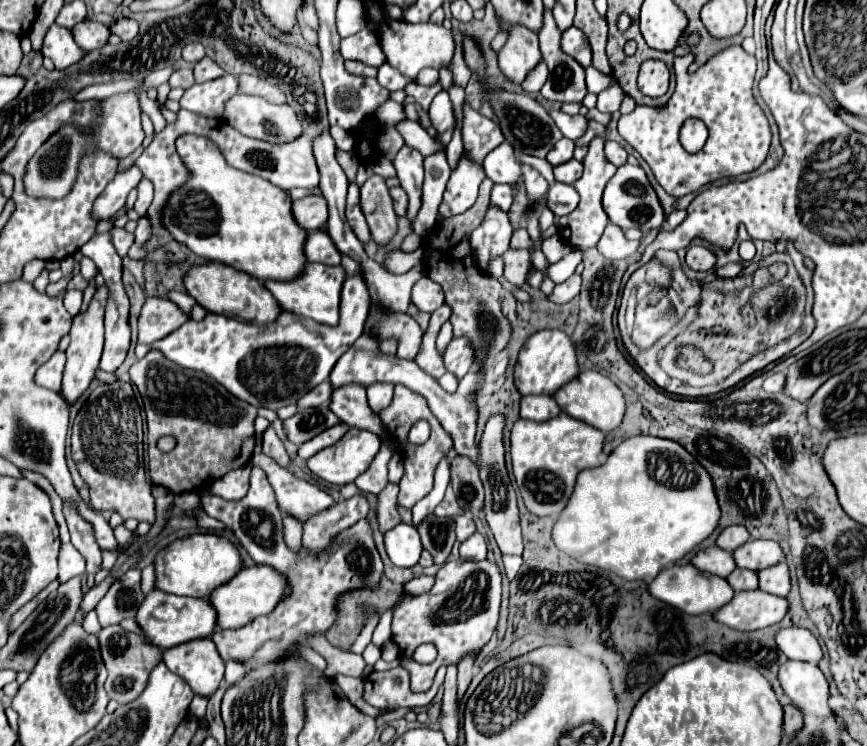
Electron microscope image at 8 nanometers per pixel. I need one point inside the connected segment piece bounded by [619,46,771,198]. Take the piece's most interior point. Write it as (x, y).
(722, 90)

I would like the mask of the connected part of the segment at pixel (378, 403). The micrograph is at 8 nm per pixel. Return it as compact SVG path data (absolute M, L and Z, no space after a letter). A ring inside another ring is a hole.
M371 384L367 388L367 398L371 398L369 406L373 414L379 414L393 400L393 384Z

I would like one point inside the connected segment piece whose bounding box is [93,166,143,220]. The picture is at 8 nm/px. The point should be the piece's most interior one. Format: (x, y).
(113, 199)

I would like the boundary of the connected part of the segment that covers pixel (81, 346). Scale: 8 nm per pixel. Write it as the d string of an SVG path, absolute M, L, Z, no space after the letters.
M105 284L99 286L89 304L89 310L85 314L77 314L73 318L73 326L69 332L71 344L67 348L67 364L65 364L63 386L61 386L61 396L65 398L67 404L75 404L79 400L79 396L89 388L91 380L95 378L95 370L99 366L99 358L101 358L101 350L103 350L103 314L105 314L107 296L109 296L109 288Z

